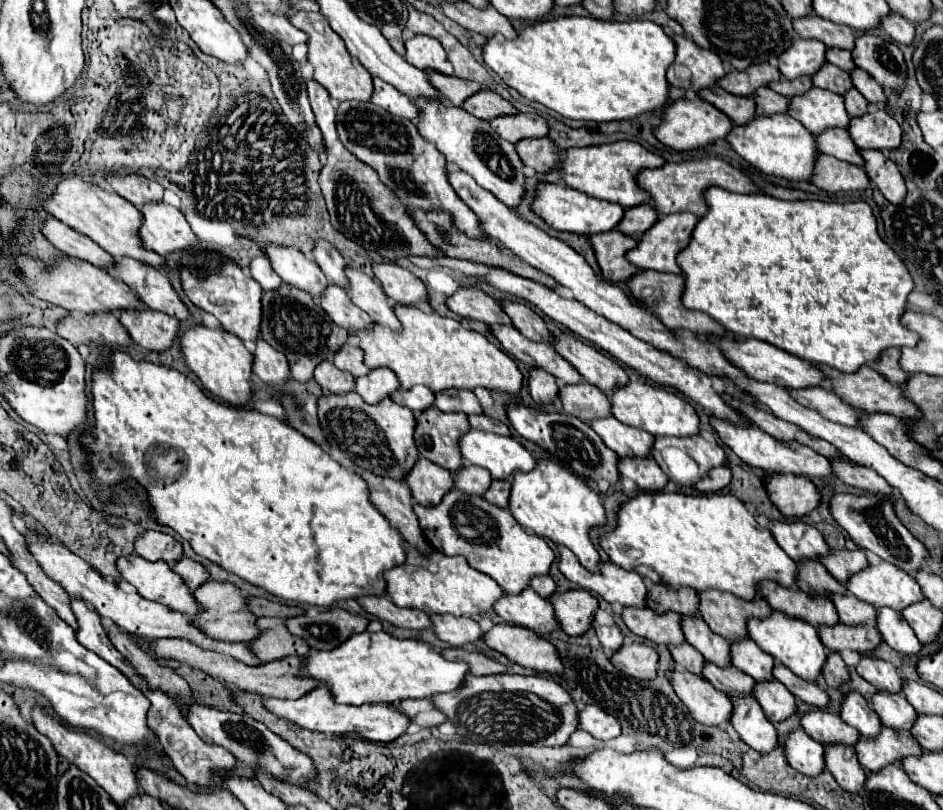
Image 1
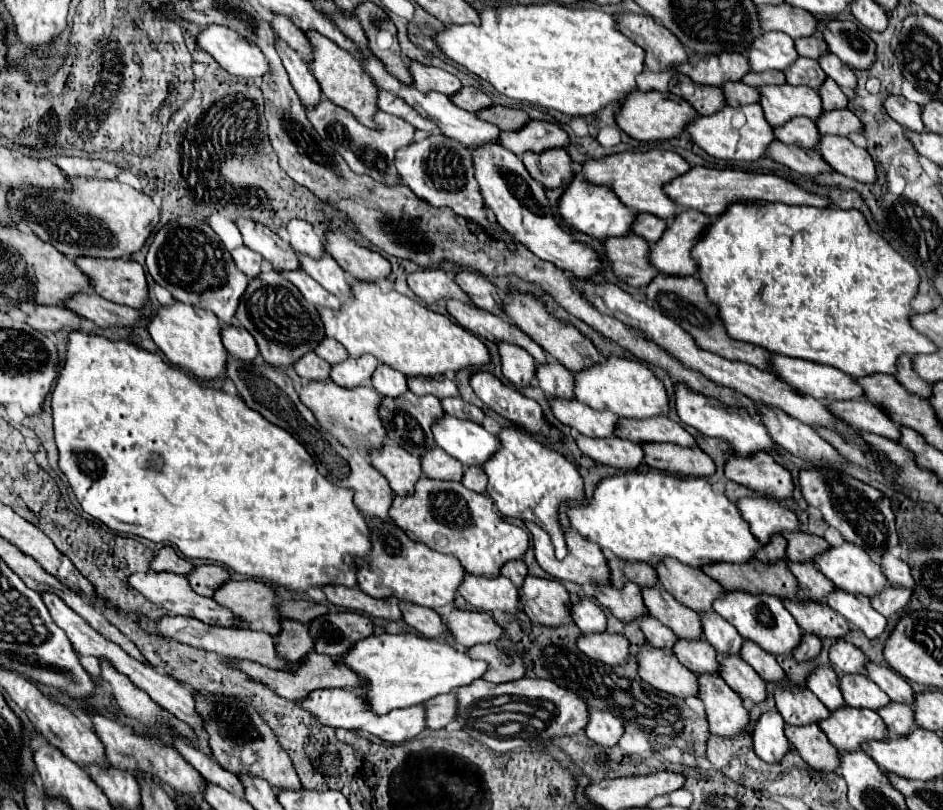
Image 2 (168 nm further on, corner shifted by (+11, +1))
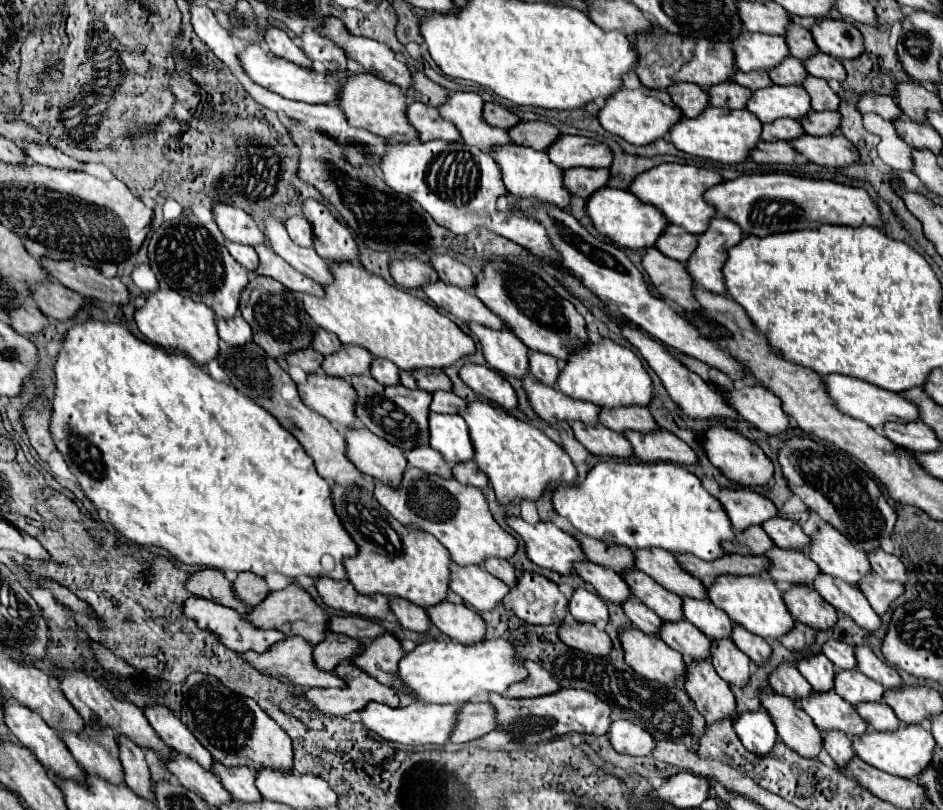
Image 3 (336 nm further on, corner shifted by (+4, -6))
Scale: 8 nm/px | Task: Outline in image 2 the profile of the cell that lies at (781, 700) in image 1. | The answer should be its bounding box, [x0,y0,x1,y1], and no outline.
[719,655,765,703]

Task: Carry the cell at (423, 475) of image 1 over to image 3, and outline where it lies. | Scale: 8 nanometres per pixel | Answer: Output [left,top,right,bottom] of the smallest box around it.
[346,428,406,488]

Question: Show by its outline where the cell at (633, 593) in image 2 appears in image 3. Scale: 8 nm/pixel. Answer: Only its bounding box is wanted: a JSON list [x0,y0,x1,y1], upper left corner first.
[576,560,632,604]

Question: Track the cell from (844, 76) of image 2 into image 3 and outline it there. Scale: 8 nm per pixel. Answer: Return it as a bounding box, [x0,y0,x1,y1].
[804,52,844,82]

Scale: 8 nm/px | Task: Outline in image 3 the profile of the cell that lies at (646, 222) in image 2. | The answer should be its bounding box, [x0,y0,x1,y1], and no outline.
[654,224,696,262]

